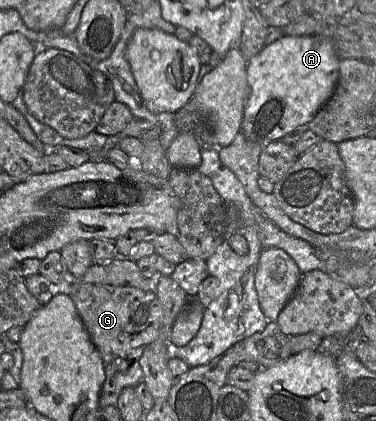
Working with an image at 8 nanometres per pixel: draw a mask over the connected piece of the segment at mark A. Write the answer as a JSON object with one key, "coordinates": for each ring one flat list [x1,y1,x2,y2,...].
{"coordinates":[[284,35,265,46,247,62,250,93,244,108,241,133,248,140,265,146,271,141,281,140,296,127,308,124,332,96,339,79,339,64,340,58,333,43,320,36]]}

